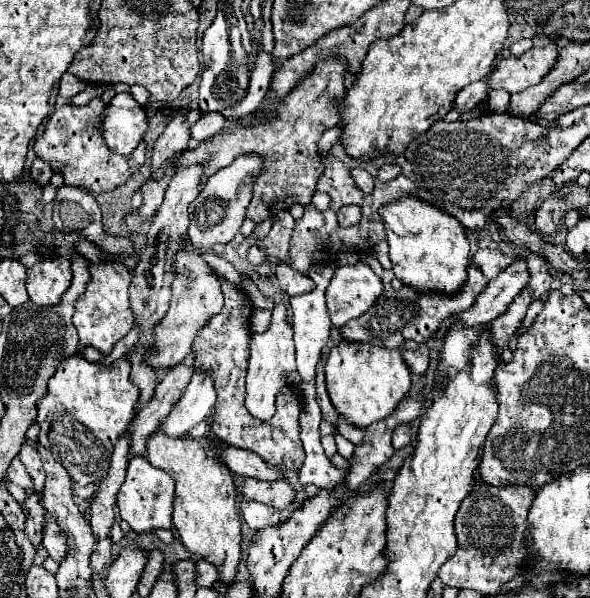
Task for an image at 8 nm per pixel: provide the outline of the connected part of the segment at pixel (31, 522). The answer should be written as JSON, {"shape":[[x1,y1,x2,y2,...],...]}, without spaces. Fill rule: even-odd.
{"shape":[[28,494,28,498,20,504,26,512,26,536,32,540,34,546,42,542,42,524,44,524,44,508,40,504,40,496]]}

